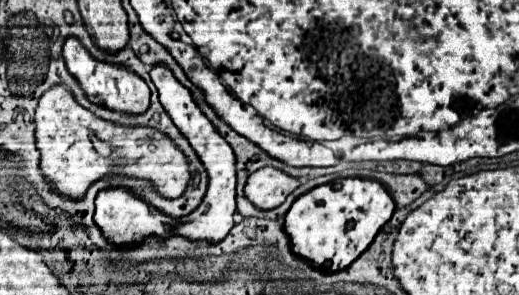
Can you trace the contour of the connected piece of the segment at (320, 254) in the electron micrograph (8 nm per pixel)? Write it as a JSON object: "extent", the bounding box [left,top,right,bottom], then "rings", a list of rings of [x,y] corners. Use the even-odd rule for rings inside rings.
{"extent":[284,177,396,271],"rings":[[[346,177],[300,195],[284,219],[284,229],[298,257],[314,261],[318,269],[338,271],[346,269],[362,251],[368,249],[382,225],[390,221],[394,209],[396,203],[380,181]]]}

